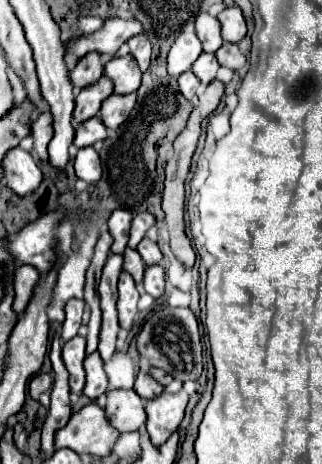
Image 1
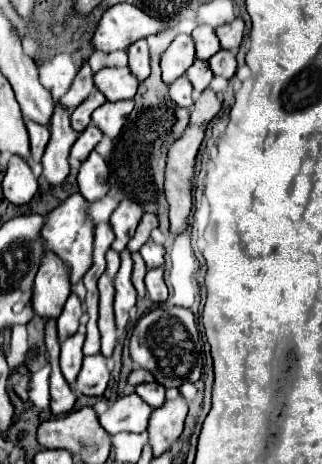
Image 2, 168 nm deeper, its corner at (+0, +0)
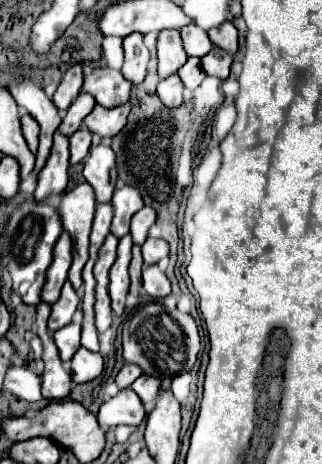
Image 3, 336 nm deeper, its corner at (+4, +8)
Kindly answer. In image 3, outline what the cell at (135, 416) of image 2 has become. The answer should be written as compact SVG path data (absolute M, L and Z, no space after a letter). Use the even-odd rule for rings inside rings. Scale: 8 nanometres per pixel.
M132 388L120 390L114 398L104 402L98 412L98 422L110 428L120 424L138 426L142 420L144 420L144 404Z

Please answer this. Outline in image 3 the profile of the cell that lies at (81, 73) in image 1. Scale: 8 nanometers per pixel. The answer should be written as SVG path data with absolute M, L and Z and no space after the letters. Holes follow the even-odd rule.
M74 64L66 70L66 74L64 74L64 78L62 78L62 82L60 82L60 86L54 94L54 104L56 104L58 110L66 110L72 104L74 96L80 94L82 78L84 78L84 74L82 74L80 64Z

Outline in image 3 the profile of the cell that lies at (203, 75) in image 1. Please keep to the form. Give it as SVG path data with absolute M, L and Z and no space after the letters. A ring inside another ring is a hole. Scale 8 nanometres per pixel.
M188 58L188 62L178 70L178 76L182 80L182 84L188 88L188 90L194 90L200 86L200 82L204 80L204 72L202 72L202 66L200 66L200 58Z

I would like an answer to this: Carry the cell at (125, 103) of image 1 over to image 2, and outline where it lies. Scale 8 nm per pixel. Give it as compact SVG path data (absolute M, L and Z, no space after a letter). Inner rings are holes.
M122 100L122 102L104 102L100 108L94 110L94 124L108 136L116 138L126 122L126 116L132 112L134 100Z

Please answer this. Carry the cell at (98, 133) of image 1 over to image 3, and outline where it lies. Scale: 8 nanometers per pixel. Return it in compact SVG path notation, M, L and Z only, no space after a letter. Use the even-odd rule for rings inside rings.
M84 126L70 136L70 164L72 166L78 164L88 154L90 142L92 142L92 132Z

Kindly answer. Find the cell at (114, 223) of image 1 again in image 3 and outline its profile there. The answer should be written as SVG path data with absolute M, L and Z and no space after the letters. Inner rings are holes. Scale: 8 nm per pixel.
M124 186L114 192L114 198L110 202L114 206L114 220L112 220L112 234L122 238L130 232L130 218L144 206L142 196L136 188Z

